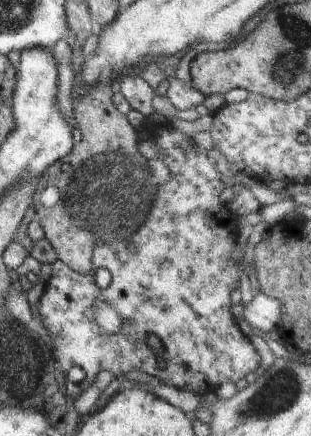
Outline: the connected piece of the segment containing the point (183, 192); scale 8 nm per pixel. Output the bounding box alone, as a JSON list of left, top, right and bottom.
[38,121,261,402]

